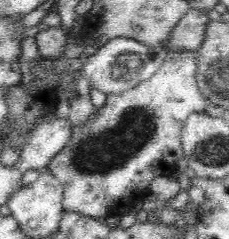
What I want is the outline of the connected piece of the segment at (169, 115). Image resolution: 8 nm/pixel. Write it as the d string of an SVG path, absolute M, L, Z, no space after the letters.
M196 53L170 56L147 81L120 94L108 94L106 104L87 120L87 123L73 127L70 142L46 165L52 175L62 184L65 212L80 213L90 217L114 217L132 211L138 202L146 200L150 183L158 176L172 176L176 162L183 157L181 132L186 119L192 113L202 113L210 101L199 91L196 82L198 63Z

